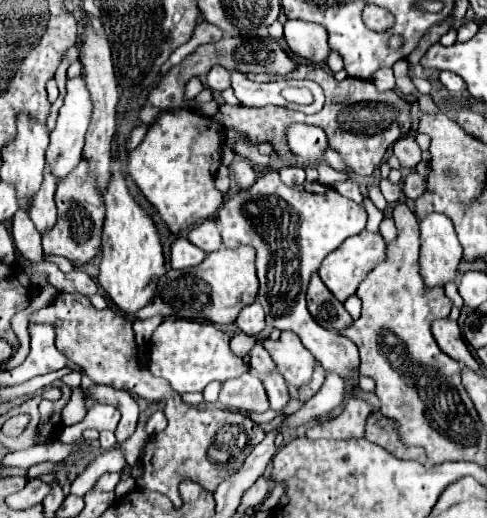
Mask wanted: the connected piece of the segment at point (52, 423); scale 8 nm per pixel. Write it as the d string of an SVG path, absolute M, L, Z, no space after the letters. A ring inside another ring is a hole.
M61 380L55 382L63 396L57 400L57 402L47 402L41 410L41 422L39 422L39 428L37 428L37 438L39 438L39 444L49 444L53 442L61 430L63 430L63 420L61 420L61 410L65 408L65 404L69 402L69 396L71 396L71 388L67 384L63 384ZM67 386L67 388L65 388Z

